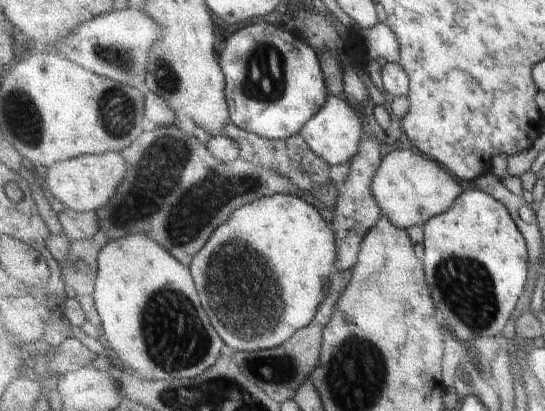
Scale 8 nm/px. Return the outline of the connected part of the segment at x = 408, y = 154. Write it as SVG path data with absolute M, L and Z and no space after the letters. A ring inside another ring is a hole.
M413 149L393 150L389 152L381 162L378 172L376 173L372 190L380 208L387 214L400 228L409 229L413 225L424 226L432 217L438 216L443 212L448 212L456 201L463 195L461 185L457 179L451 175L451 172L445 171L441 164L437 165L433 159L428 160L415 153Z

